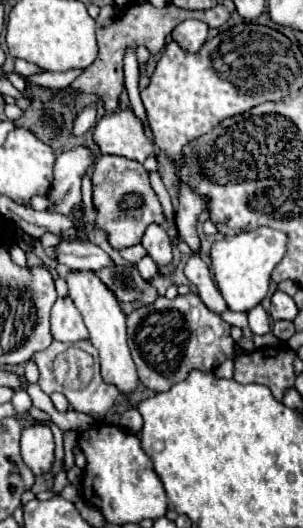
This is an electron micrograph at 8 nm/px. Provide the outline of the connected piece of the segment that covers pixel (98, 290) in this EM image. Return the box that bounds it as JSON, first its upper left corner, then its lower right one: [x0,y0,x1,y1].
[68,272,140,394]

